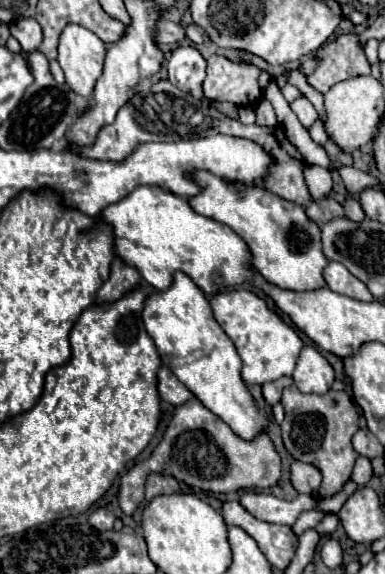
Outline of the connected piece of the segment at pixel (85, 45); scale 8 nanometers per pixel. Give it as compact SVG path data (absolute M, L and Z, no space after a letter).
M74 23L64 27L58 45L58 63L66 75L66 83L78 95L92 95L96 79L102 75L104 57L106 45L98 35Z

